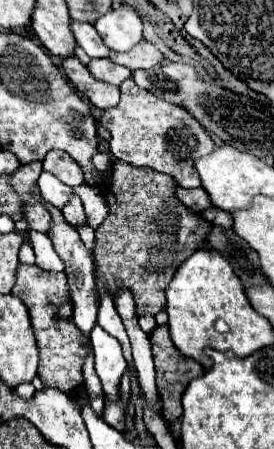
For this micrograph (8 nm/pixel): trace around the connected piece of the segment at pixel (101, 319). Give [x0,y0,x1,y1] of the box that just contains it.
[98,294,132,360]

